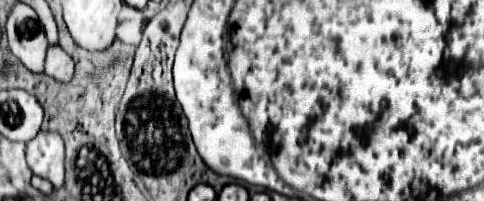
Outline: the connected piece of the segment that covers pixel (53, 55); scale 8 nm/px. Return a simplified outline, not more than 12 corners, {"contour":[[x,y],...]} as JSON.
{"contour":[[49,47],[45,73],[61,83],[73,79],[73,59]]}

